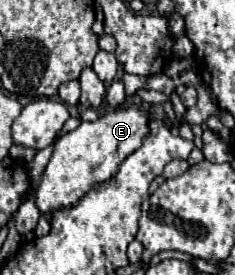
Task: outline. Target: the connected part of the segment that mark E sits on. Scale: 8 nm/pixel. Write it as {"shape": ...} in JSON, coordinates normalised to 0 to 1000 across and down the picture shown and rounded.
{"shape":[[[587,382],[502,389],[460,404],[417,440],[349,440],[315,476],[289,476],[281,491],[247,498],[230,513],[230,564],[213,571],[170,673],[145,695],[145,731],[170,775],[230,775],[247,760],[315,753],[409,665],[460,658],[477,636],[494,636],[511,593],[579,549],[613,498],[630,491],[630,440],[638,425],[613,418],[613,396]]]}

